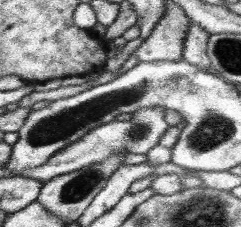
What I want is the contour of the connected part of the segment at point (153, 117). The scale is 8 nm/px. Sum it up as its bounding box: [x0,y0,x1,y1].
[18,107,170,184]

